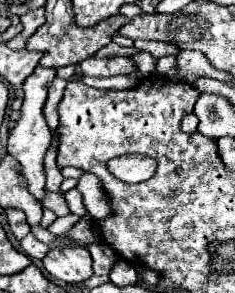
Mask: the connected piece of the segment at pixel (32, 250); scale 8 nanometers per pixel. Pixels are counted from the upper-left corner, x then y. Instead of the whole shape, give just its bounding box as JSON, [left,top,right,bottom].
[20,234,50,260]

